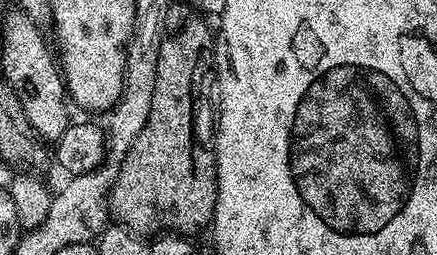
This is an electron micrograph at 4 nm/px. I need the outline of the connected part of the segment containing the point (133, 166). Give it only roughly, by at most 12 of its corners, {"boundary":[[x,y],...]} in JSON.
{"boundary":[[212,28],[165,37],[152,110],[110,188],[143,238],[193,237],[218,175],[194,165],[194,71]]}

